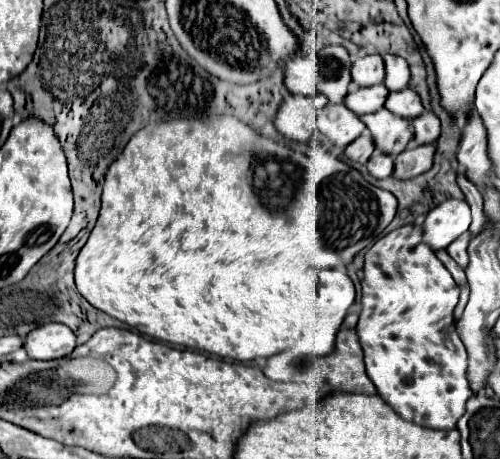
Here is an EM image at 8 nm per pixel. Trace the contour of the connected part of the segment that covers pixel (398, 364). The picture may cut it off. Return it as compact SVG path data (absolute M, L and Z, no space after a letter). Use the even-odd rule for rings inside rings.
M403 225L379 239L365 253L363 273L363 311L359 315L357 335L365 355L367 375L377 387L377 393L407 421L431 429L455 427L463 415L467 399L473 395L465 377L467 351L457 335L453 317L459 303L459 287L445 265L437 259L435 251L423 243L423 227Z

